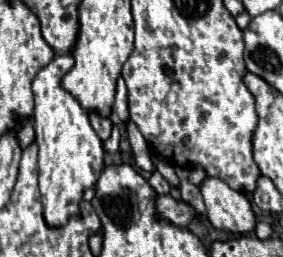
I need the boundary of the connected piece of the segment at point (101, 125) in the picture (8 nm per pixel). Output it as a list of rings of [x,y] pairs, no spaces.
[[[95,113],[89,115],[89,121],[91,121],[91,127],[95,129],[95,133],[99,135],[99,139],[101,139],[101,141],[107,141],[109,135],[111,135],[111,127],[113,127],[113,123],[111,123],[109,119],[103,119],[103,117],[95,115]]]

